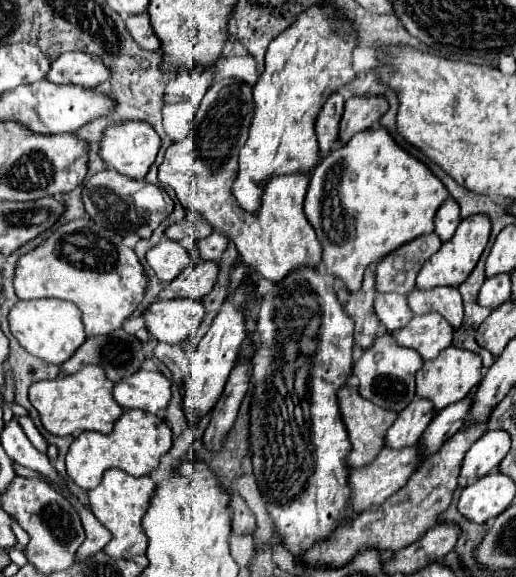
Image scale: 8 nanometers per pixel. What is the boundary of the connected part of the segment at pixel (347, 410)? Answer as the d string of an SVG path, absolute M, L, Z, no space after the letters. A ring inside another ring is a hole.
M346 384L338 390L338 406L340 406L344 426L348 430L350 444L352 444L352 452L346 458L346 466L350 466L350 468L364 466L364 464L368 464L376 458L376 452L380 452L384 448L384 434L392 426L396 414L382 410L380 406L372 406L372 402L366 402L358 394L358 388L352 386L352 384Z

